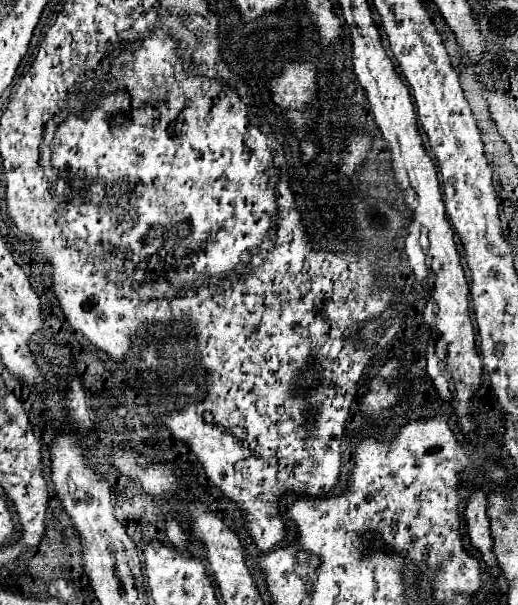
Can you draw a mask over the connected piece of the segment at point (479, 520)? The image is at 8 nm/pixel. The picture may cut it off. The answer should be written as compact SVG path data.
M473 494L471 502L465 508L465 520L467 520L467 528L469 528L469 538L473 542L475 548L481 550L483 560L487 562L487 566L491 568L491 574L497 576L497 560L495 554L491 550L493 540L491 540L491 532L489 532L489 518L485 512L485 496L483 494Z

